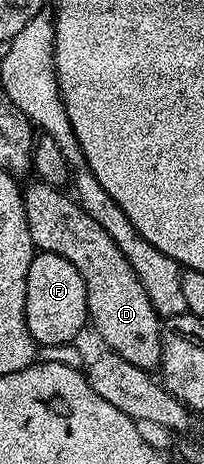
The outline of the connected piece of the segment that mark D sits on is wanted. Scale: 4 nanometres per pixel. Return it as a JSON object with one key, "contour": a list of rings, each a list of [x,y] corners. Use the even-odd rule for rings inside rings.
{"contour":[[[39,179],[33,180],[31,186],[22,190],[25,219],[29,223],[29,235],[33,239],[36,250],[53,255],[61,255],[77,267],[77,271],[87,284],[87,312],[90,324],[95,325],[99,337],[104,341],[110,352],[121,355],[129,363],[139,369],[155,371],[160,368],[159,360],[163,354],[163,331],[159,312],[153,307],[149,295],[145,295],[145,287],[141,287],[141,279],[137,279],[137,271],[129,267],[129,259],[121,255],[117,243],[109,239],[109,231],[93,219],[93,215],[86,213],[74,196],[63,194],[62,188],[54,185],[45,185]]]}

